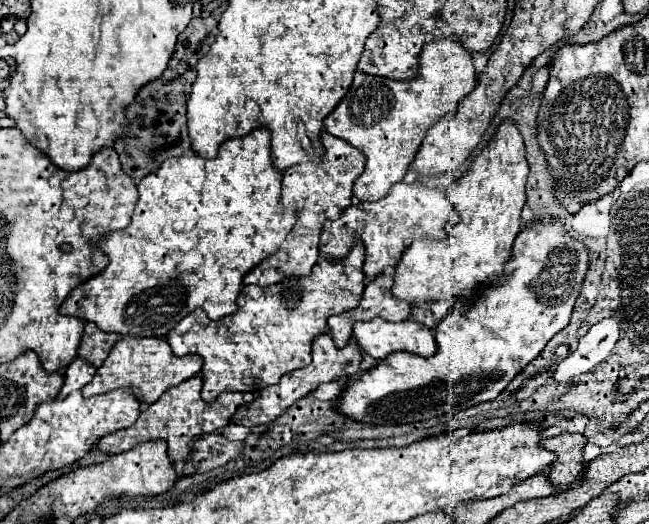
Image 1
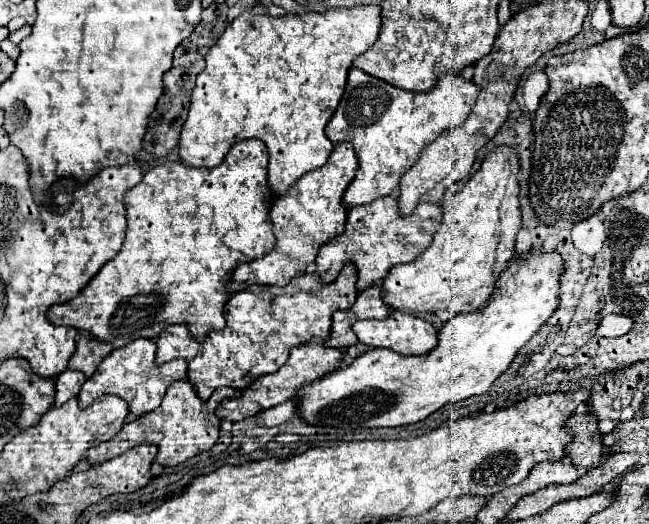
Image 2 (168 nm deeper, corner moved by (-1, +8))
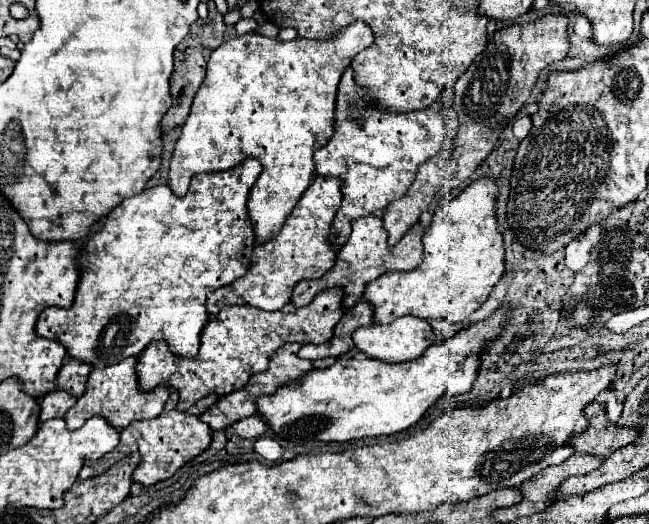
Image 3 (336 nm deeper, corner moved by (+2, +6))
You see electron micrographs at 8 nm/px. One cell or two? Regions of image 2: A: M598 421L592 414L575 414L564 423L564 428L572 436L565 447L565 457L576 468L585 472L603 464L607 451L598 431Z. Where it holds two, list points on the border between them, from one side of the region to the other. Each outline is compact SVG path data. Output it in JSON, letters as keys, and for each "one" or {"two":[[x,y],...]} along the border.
{"A":"one"}

